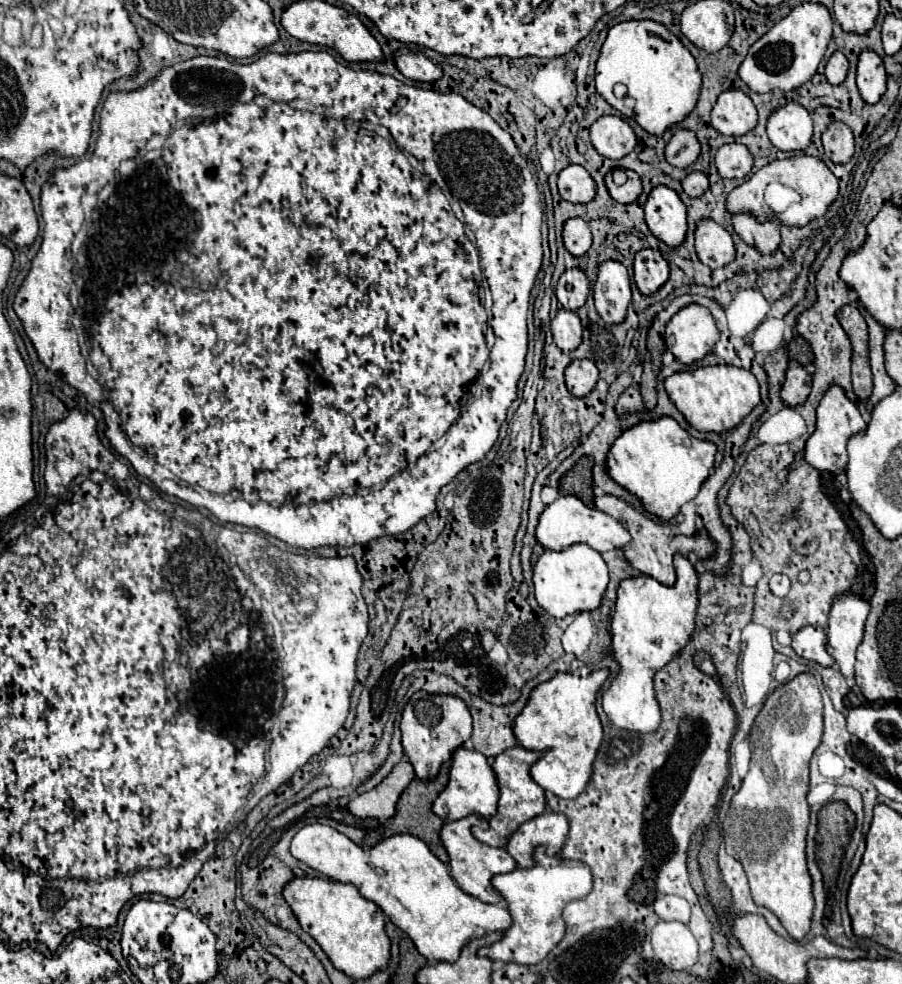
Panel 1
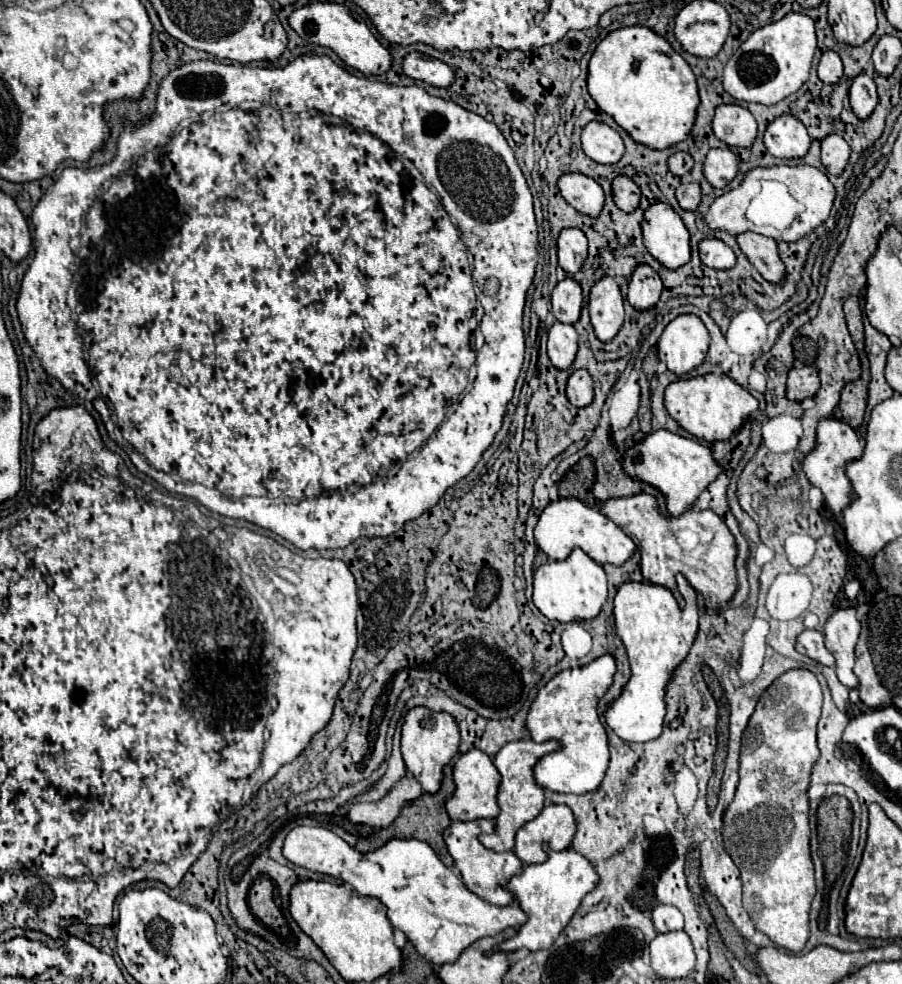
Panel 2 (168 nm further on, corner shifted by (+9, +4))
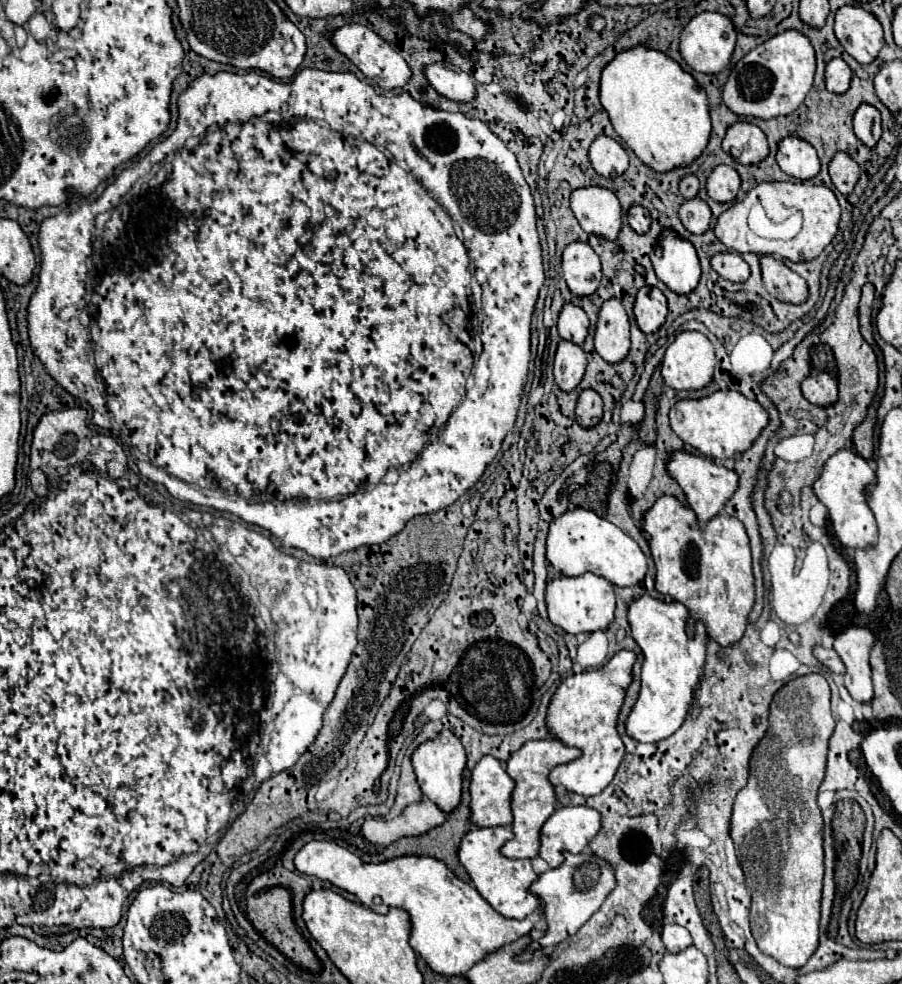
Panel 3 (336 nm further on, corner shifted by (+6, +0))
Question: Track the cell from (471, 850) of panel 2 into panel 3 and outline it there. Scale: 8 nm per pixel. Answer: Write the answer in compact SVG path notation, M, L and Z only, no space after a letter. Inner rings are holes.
M473 826L461 840L459 846L459 860L465 866L467 874L471 876L473 886L477 892L505 918L521 920L533 910L541 906L541 900L529 894L531 882L537 880L537 874L531 868L531 860L511 860L499 852L499 848L513 838L511 828L497 826L497 828L479 828Z

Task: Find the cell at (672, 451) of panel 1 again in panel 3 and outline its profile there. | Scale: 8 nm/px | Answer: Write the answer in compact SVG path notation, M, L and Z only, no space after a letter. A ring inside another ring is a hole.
M671 450L667 454L667 474L681 486L687 498L687 506L697 514L697 524L705 526L709 518L717 516L723 504L733 496L733 490L737 488L739 476L733 470L727 470L725 466L717 466L713 460L697 454L689 454L685 450Z

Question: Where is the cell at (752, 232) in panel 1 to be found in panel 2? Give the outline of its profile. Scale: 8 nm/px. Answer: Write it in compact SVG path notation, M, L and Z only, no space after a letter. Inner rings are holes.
M744 232L738 238L740 250L746 254L750 264L766 278L770 284L780 284L788 274L786 266L778 256L776 242L772 238L764 238L754 232Z

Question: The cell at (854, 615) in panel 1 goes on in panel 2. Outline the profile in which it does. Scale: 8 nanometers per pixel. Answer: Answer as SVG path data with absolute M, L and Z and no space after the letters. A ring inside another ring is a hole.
M854 608L836 610L824 626L826 648L836 658L836 674L840 682L848 688L858 686L858 678L854 674L854 648L858 636L860 636L860 622L856 618Z

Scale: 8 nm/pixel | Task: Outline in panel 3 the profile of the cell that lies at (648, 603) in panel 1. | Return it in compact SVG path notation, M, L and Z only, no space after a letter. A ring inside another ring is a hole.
M643 594L629 604L627 620L631 636L645 656L641 666L641 692L625 722L625 732L637 742L659 742L669 738L679 730L693 702L693 690L703 674L707 634L705 626L697 622L693 638L689 638L687 618L689 612L681 602L663 602L649 594Z

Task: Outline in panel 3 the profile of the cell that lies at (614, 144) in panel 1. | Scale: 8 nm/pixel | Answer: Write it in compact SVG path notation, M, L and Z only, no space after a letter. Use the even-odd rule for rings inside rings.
M597 136L589 148L589 160L599 176L615 178L623 174L629 166L629 156L623 150L623 146L609 138L609 136Z

